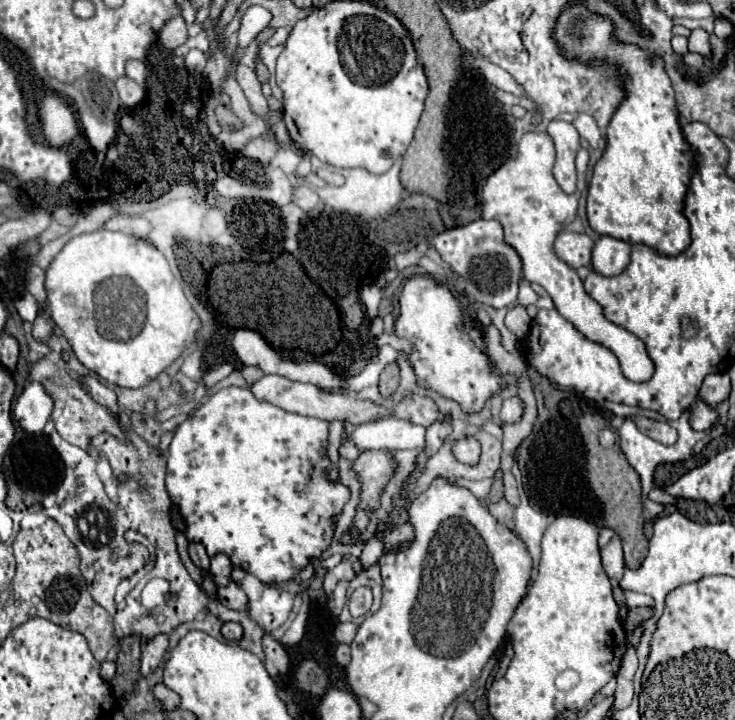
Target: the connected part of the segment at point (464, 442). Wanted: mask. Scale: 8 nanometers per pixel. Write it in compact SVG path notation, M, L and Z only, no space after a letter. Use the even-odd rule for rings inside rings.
M462 435L454 441L452 455L460 463L476 463L480 457L480 443L472 435Z

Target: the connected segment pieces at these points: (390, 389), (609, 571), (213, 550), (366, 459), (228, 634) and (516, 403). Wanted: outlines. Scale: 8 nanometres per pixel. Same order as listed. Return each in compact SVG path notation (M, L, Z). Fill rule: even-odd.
M388 363L380 375L380 393L382 395L390 395L396 391L398 387L398 381L400 381L400 371L398 371L398 365L396 363Z
M600 529L600 553L602 553L602 567L608 577L620 581L624 575L624 557L622 557L622 543L620 537L612 529Z
M228 387L222 389L218 393L214 393L192 417L188 417L184 423L178 425L174 439L170 443L168 449L168 467L166 467L166 491L170 495L172 505L178 509L180 517L184 519L186 525L186 537L190 541L198 541L206 547L206 553L210 557L224 553L230 557L232 565L242 567L246 573L252 573L254 577L258 577L262 583L288 583L292 581L300 569L312 559L318 557L328 543L332 541L332 533L334 533L334 523L338 513L342 511L344 503L350 497L348 487L344 487L342 483L332 483L324 477L324 469L330 467L330 461L326 457L326 435L328 435L328 423L314 419L314 417L304 417L304 415L296 415L296 413L288 413L272 403L266 401L258 401L250 389L238 389L238 387Z
M372 449L362 451L362 455L352 465L356 479L360 483L360 499L356 503L356 515L350 531L346 531L340 539L344 545L360 545L360 533L366 531L370 523L370 513L380 507L380 495L386 483L392 479L396 471L396 461L388 449Z
M224 623L222 635L228 641L240 641L244 637L244 631L242 631L242 625L238 625L238 623Z
M520 397L504 399L502 409L500 409L500 421L502 423L516 423L522 419L522 415L524 415L524 403Z

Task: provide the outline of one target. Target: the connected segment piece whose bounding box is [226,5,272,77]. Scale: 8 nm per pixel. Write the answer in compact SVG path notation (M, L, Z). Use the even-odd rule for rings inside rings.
M254 5L254 7L248 7L244 17L242 17L242 25L240 25L240 31L238 31L238 47L236 47L236 53L230 57L232 63L228 67L228 73L226 77L236 77L236 67L240 63L240 59L244 57L244 51L246 47L258 37L260 31L264 31L268 27L272 19L272 13L260 5Z

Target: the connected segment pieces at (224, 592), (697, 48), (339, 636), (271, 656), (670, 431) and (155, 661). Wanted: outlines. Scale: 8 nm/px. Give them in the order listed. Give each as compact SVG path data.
M230 583L228 587L218 587L218 601L238 611L246 611L246 605L248 605L248 597L236 583Z
M694 29L688 37L688 49L692 53L700 53L704 57L710 57L712 51L710 51L710 33L704 31L704 29Z
M338 623L336 625L336 631L334 631L334 637L338 643L352 643L354 635L356 635L356 629L358 625L356 623Z
M270 635L264 637L264 651L266 651L266 671L270 673L270 677L278 679L278 677L290 673L288 653L286 653L284 647L282 647L278 641L274 641Z
M628 415L628 419L632 419L636 423L636 427L640 427L642 433L646 433L648 437L664 443L664 445L672 445L678 437L676 429L670 427L668 423L660 423L660 421L652 421L652 419L646 419L646 417L640 417L640 415Z
M158 635L154 637L152 641L148 641L142 649L142 665L140 665L140 671L144 677L150 677L158 665L162 663L162 657L168 649L168 637L166 635Z

